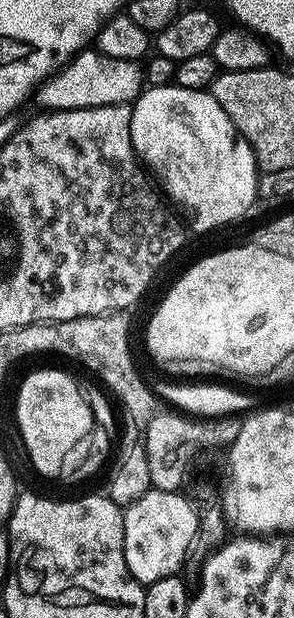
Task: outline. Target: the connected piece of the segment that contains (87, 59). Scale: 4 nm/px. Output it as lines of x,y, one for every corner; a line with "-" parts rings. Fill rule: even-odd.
96,48
82,49
36,87
37,102
49,112
117,106
120,102
132,103
143,89
143,74
137,68
138,65
134,62
112,58

